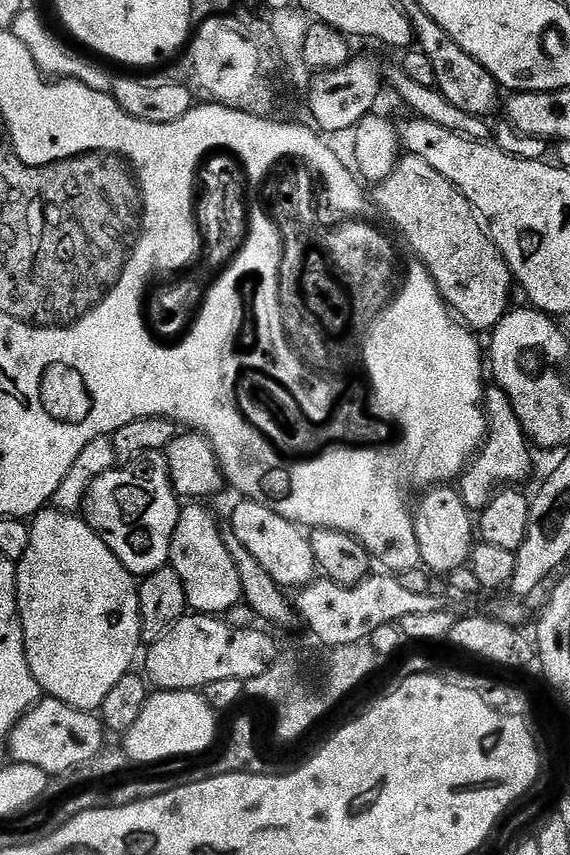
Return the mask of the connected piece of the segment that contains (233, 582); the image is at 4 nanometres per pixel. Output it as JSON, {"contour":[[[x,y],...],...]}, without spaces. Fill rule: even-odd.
{"contour":[[[188,502],[181,507],[178,526],[174,526],[174,538],[172,539],[168,559],[170,567],[176,571],[178,578],[182,578],[188,607],[193,613],[227,614],[235,604],[241,603],[242,582],[238,578],[238,570],[234,566],[234,560],[230,558],[230,552],[226,550],[222,530],[216,526],[215,520],[203,508],[204,506],[200,502]]]}

